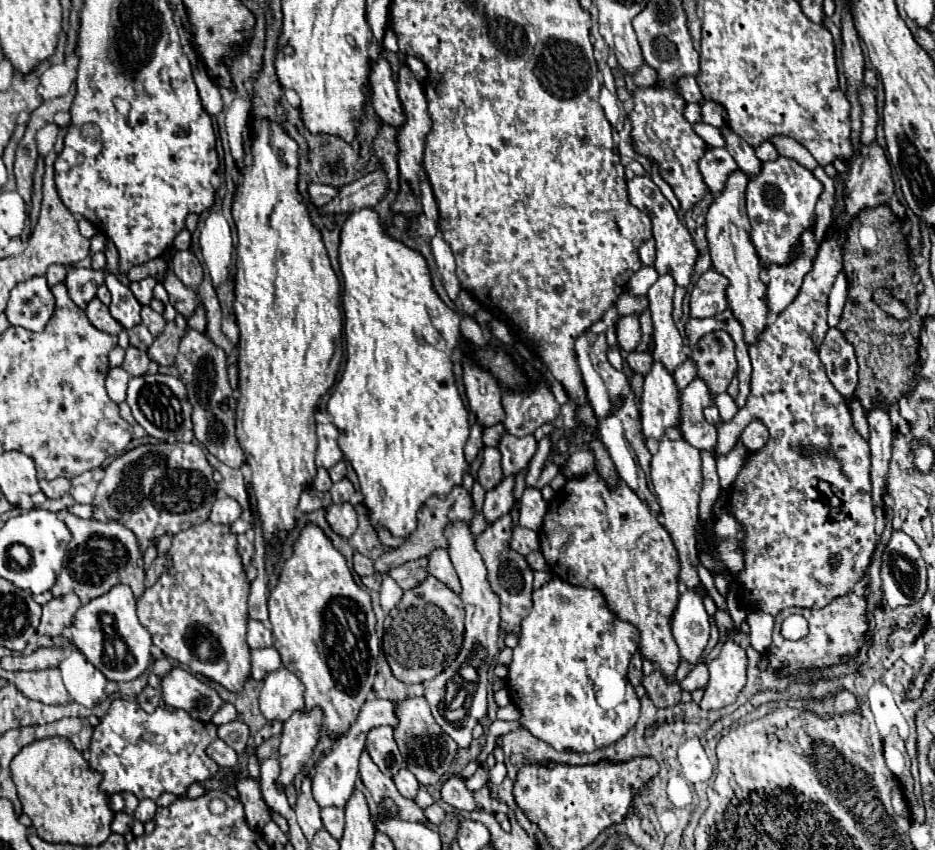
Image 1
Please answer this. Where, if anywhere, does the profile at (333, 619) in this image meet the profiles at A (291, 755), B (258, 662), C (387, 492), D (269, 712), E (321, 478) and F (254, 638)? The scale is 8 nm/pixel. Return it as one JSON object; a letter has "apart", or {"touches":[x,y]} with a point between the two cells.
{"A":{"touches":[323,716]},"B":{"touches":[279,654]},"C":"apart","D":{"touches":[299,682]},"E":"apart","F":{"touches":[272,633]}}

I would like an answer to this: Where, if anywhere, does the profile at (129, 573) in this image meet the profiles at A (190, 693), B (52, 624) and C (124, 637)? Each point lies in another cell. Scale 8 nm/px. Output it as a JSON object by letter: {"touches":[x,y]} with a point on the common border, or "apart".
{"A":"apart","B":{"touches":[71,592]},"C":{"touches":[111,588]}}

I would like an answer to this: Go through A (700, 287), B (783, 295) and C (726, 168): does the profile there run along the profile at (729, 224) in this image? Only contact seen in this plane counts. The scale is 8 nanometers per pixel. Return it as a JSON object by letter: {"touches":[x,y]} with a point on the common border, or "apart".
{"A":{"touches":[726,286]},"B":{"touches":[766,301]},"C":{"touches":[726,181]}}

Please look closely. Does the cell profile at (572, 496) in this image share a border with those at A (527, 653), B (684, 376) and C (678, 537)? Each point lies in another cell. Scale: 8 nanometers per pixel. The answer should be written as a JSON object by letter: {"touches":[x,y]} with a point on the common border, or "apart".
{"A":{"touches":[606,605]},"B":"apart","C":{"touches":[675,550]}}

